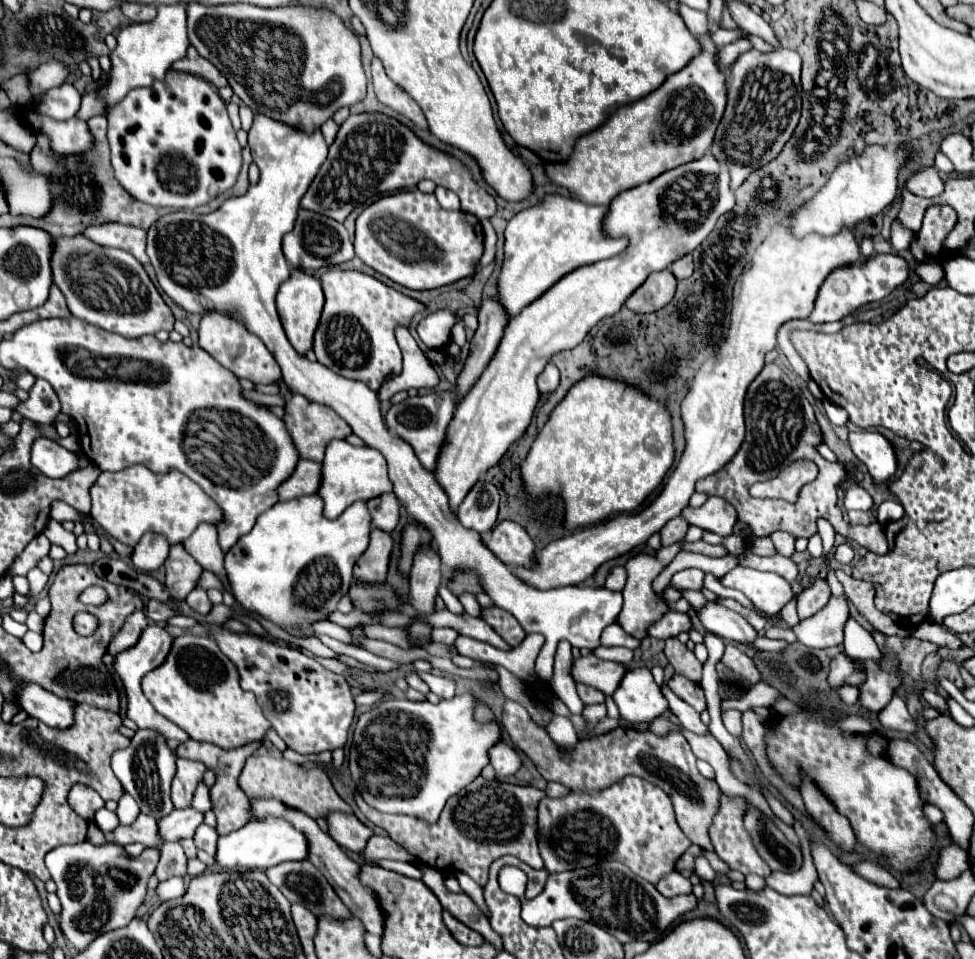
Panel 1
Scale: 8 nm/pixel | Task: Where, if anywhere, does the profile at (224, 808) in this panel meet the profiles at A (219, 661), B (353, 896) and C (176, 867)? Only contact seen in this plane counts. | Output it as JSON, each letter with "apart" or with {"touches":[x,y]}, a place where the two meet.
{"A":{"touches":[221,747]},"B":{"touches":[250,809]},"C":"apart"}

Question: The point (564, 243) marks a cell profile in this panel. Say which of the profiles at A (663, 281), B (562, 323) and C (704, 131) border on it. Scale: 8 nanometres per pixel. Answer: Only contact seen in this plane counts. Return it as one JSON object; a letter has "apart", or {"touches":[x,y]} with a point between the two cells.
{"A":"apart","B":{"touches":[584,265]},"C":{"touches":[587,202]}}

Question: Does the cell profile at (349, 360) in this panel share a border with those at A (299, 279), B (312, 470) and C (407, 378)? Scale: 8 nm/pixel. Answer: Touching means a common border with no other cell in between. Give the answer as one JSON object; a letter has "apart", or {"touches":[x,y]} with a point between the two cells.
{"A":{"touches":[321,310]},"B":"apart","C":{"touches":[402,354]}}

